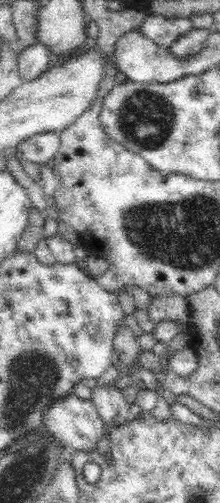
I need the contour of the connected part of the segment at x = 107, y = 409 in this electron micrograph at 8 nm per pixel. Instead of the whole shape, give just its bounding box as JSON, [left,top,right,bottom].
[91,384,131,428]

